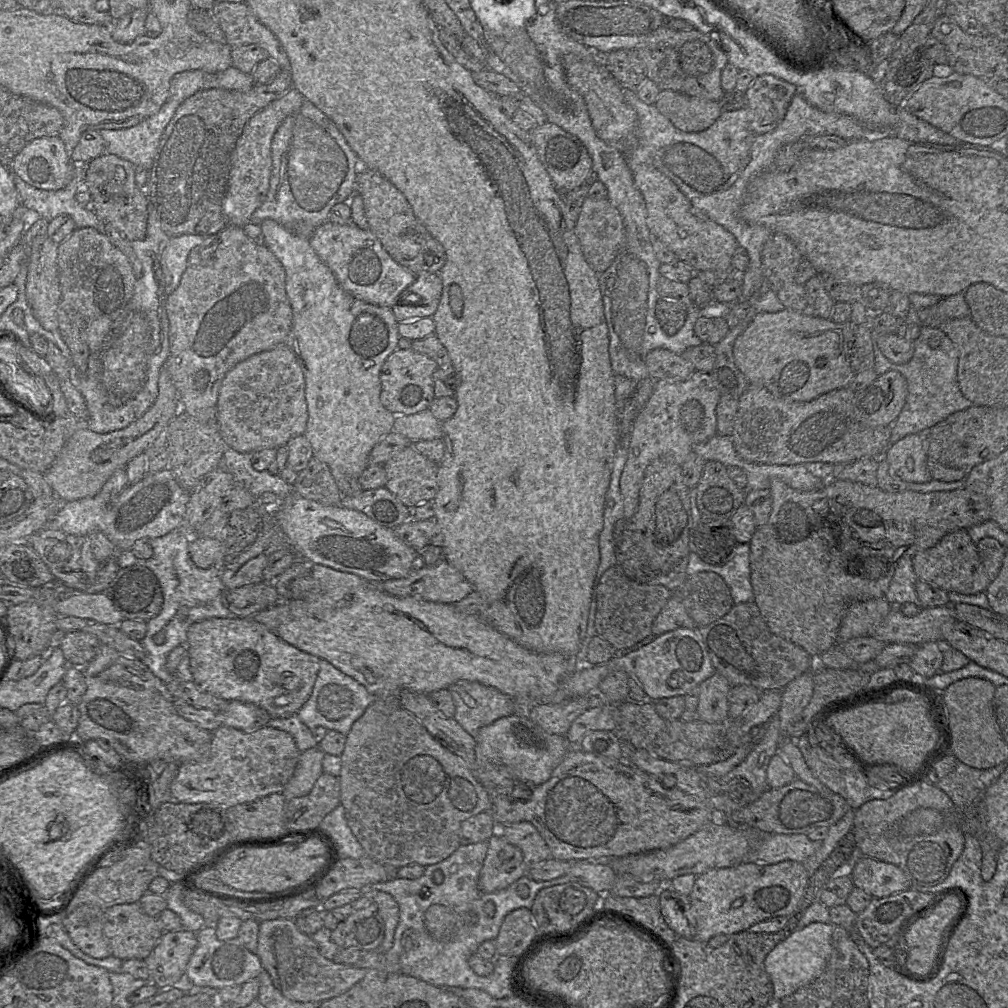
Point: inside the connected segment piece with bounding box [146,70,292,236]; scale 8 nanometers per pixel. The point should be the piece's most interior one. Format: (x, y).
(188, 181)

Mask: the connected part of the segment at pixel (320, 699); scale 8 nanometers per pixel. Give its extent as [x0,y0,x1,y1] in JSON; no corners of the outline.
[317,684,352,720]

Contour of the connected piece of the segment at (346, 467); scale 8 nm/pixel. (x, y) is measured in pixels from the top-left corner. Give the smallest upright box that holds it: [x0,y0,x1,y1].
[260,219,400,479]

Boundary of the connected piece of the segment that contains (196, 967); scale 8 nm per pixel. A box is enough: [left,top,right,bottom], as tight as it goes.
[184,925,263,990]

